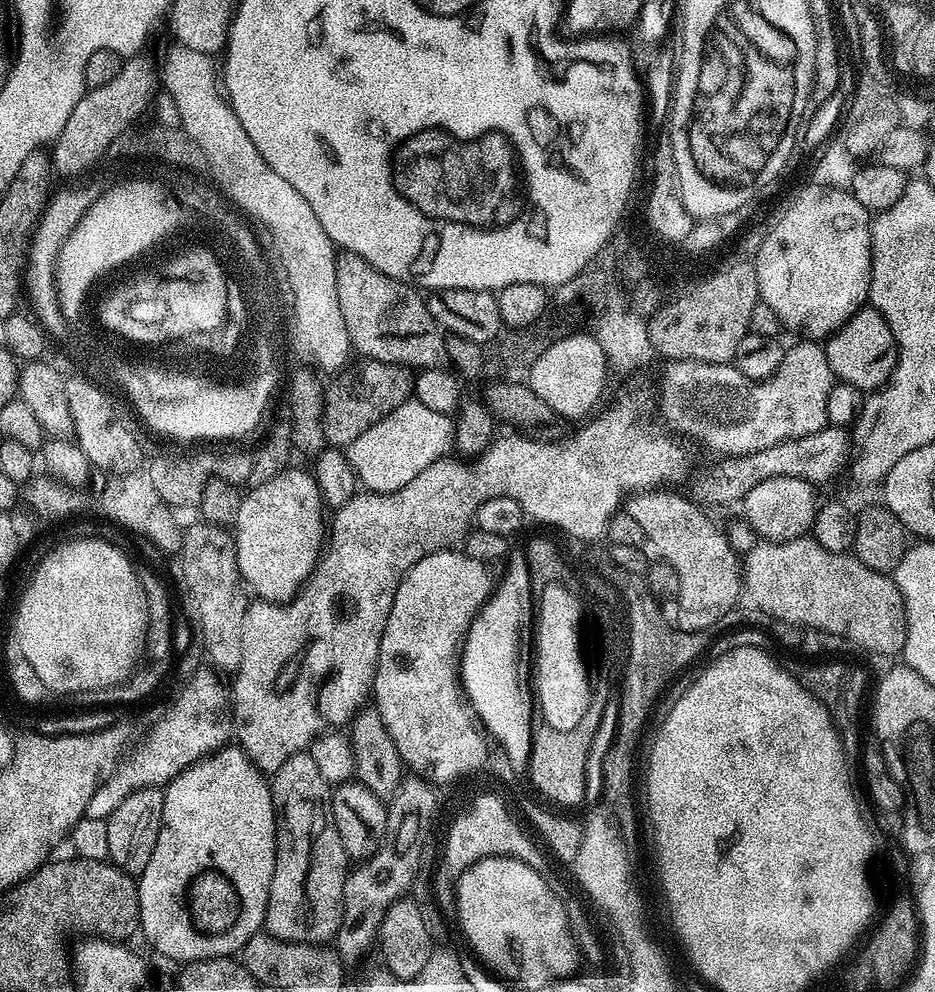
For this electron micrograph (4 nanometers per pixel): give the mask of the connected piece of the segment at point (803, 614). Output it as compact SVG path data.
M811 535L799 536L793 540L779 542L757 542L749 552L743 553L742 556L742 588L747 595L747 599L753 605L756 603L766 615L773 616L773 621L782 624L799 624L802 628L816 628L820 632L843 636L849 645L857 644L858 647L865 648L868 652L877 652L880 656L888 656L891 652L896 652L896 654L903 653L906 634L908 633L908 619L904 609L904 599L898 590L895 579L883 572L870 570L864 563L856 559L855 555L826 550L826 546L822 546L819 542L813 540Z

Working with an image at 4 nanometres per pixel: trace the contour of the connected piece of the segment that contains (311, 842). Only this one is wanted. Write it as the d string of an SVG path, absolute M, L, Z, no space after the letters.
M305 750L286 758L276 772L271 773L272 805L276 811L276 865L270 882L268 909L264 915L264 928L268 935L295 944L327 945L340 929L344 917L344 887L350 871L350 858L332 825L332 788L322 778L318 762L311 751Z

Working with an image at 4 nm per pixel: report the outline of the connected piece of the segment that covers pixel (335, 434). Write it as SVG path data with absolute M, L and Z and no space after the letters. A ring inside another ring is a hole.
M374 361L367 364L369 368L359 372L359 379L355 379L352 388L344 395L339 387L332 387L332 396L328 396L327 413L324 414L323 428L327 445L346 448L352 444L358 435L365 433L373 424L386 418L395 408L402 407L414 396L414 372L402 364Z

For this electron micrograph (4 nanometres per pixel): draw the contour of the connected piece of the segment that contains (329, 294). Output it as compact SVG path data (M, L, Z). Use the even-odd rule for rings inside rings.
M172 46L164 60L164 68L162 64L162 84L168 87L167 99L178 110L180 128L193 145L203 143L207 149L208 146L228 146L228 192L232 192L244 208L248 207L255 220L267 218L272 228L276 228L276 244L280 244L280 252L284 252L284 264L288 264L288 276L292 276L292 288L296 288L300 348L312 348L312 356L316 358L318 348L322 348L324 364L339 365L344 356L344 333L347 330L339 309L335 280L337 249L326 230L322 230L318 214L310 210L310 202L306 202L286 178L274 174L262 154L258 154L254 142L250 142L250 134L242 130L242 122L238 122L232 105L222 95L218 68L212 63L213 57L198 50Z

